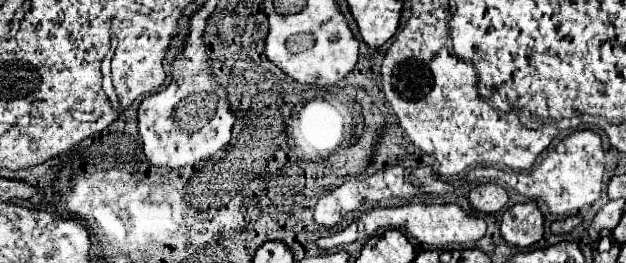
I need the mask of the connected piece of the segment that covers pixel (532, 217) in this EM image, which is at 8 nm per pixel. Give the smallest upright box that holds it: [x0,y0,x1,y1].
[500,201,544,247]

